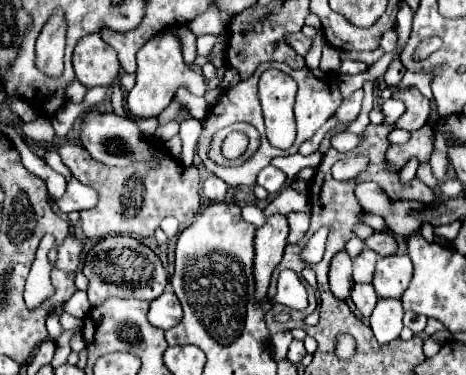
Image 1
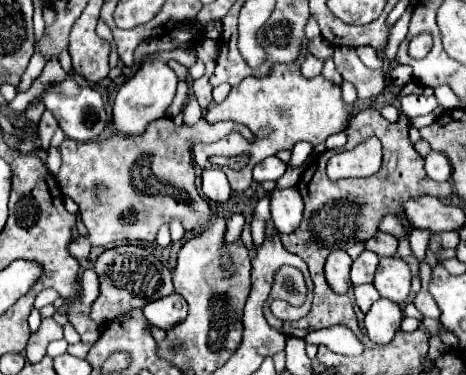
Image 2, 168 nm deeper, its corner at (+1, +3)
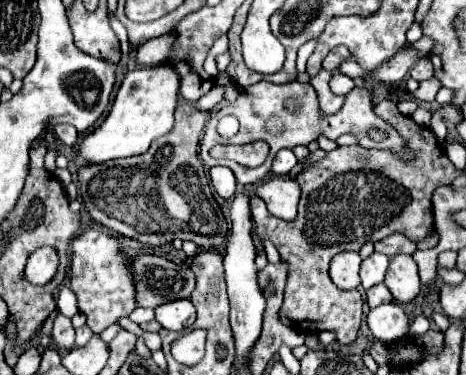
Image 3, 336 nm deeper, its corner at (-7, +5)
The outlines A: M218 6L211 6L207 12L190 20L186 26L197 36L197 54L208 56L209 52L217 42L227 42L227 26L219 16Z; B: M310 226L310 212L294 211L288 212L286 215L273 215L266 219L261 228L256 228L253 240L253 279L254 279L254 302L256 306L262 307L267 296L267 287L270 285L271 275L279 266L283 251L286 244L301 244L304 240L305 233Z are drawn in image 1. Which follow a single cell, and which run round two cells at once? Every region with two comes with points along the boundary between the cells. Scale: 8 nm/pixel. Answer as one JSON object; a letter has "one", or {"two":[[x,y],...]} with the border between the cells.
{"A":{"two":[[226,34],[201,34],[197,36]]},"B":{"two":[[285,215],[288,227],[287,242]]}}

